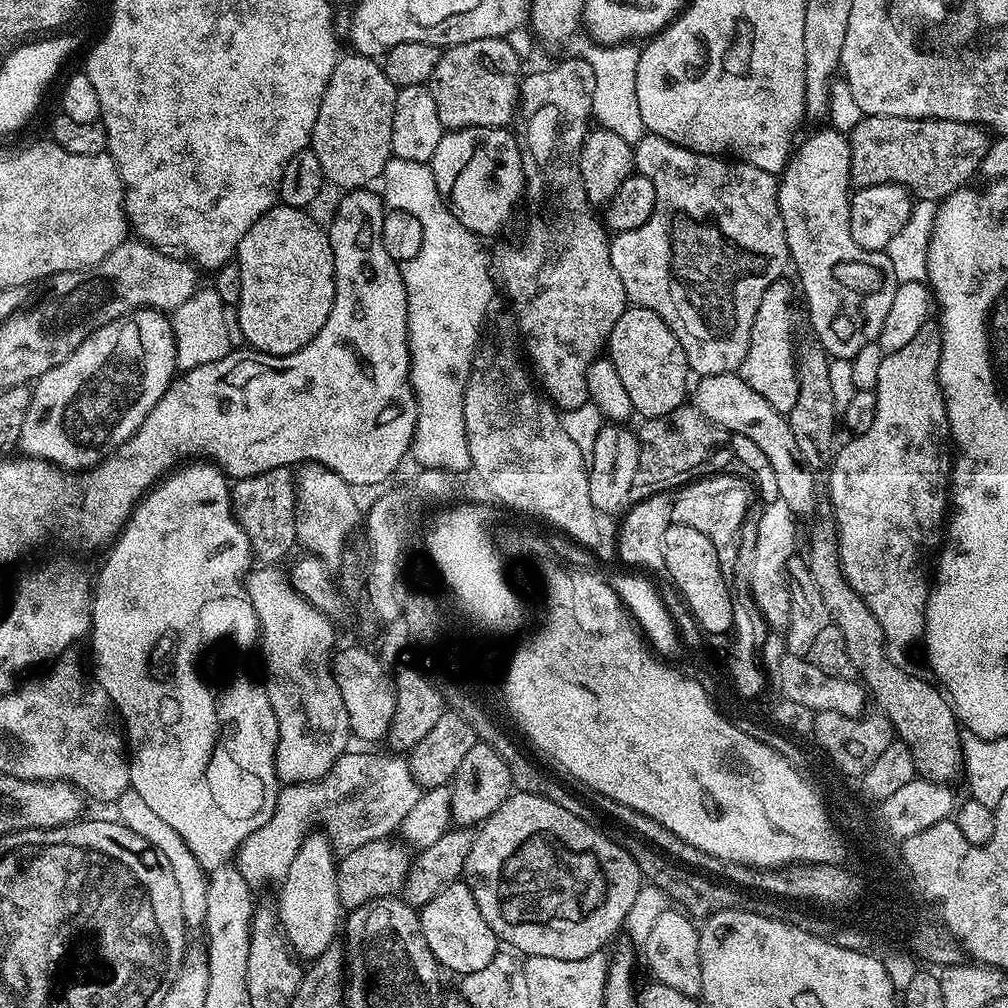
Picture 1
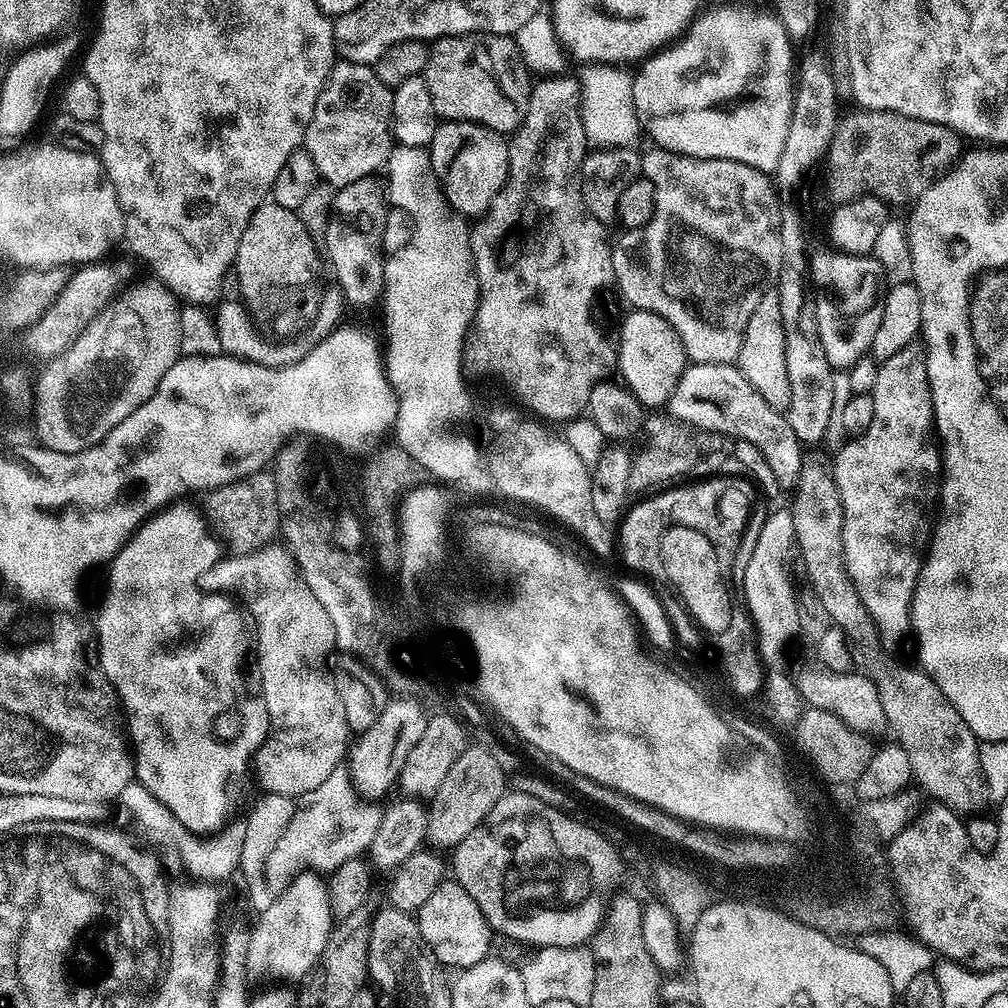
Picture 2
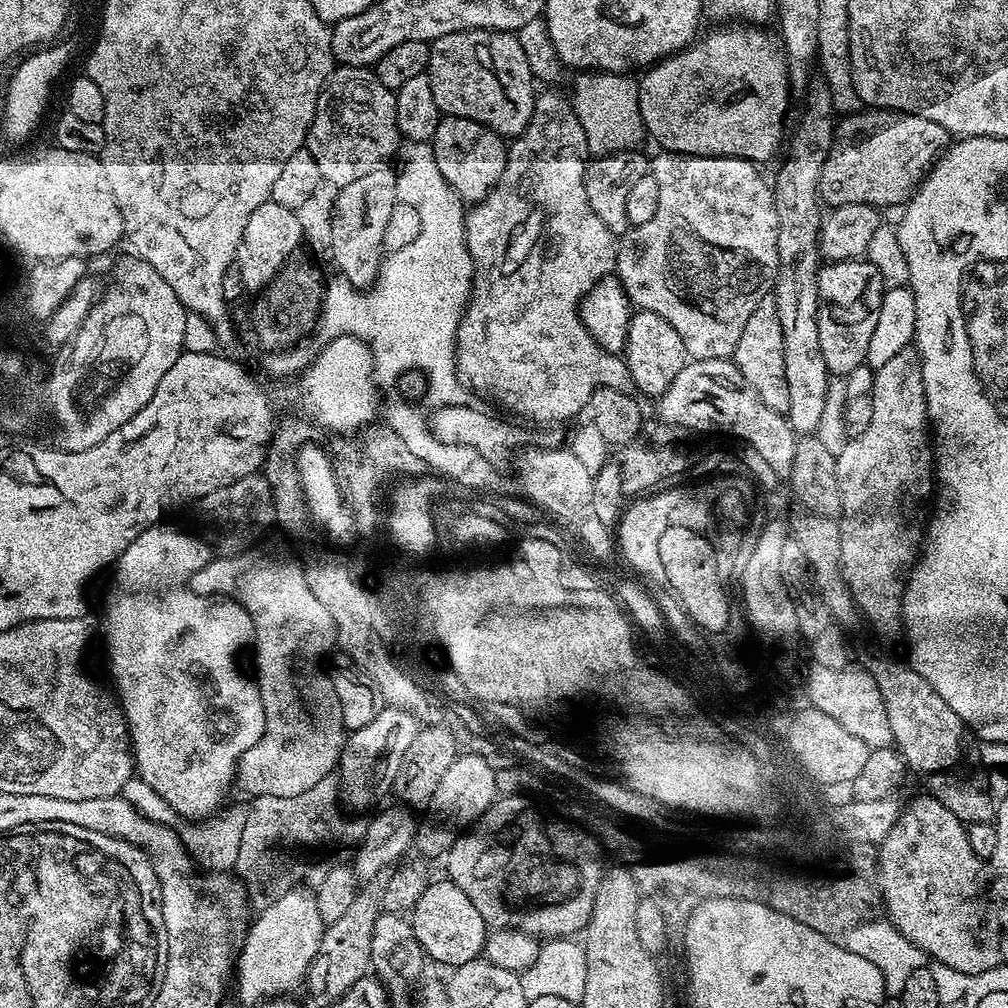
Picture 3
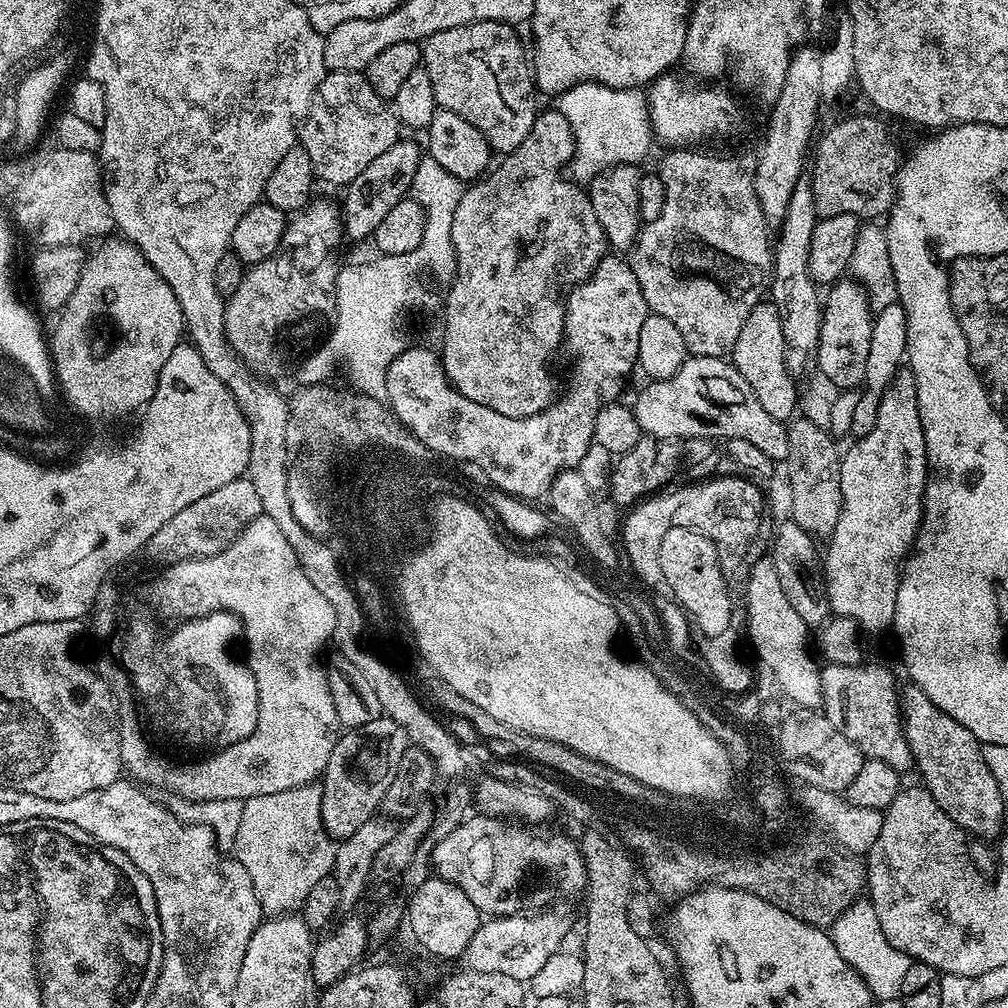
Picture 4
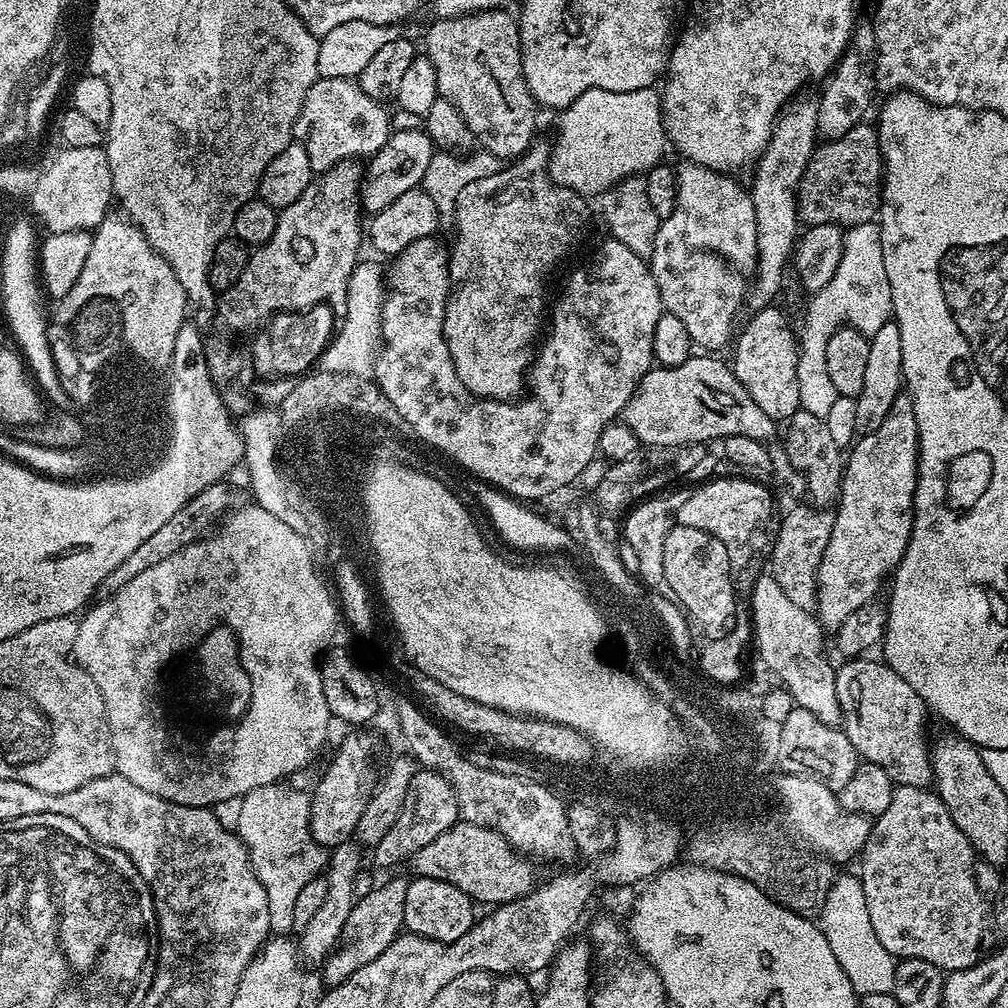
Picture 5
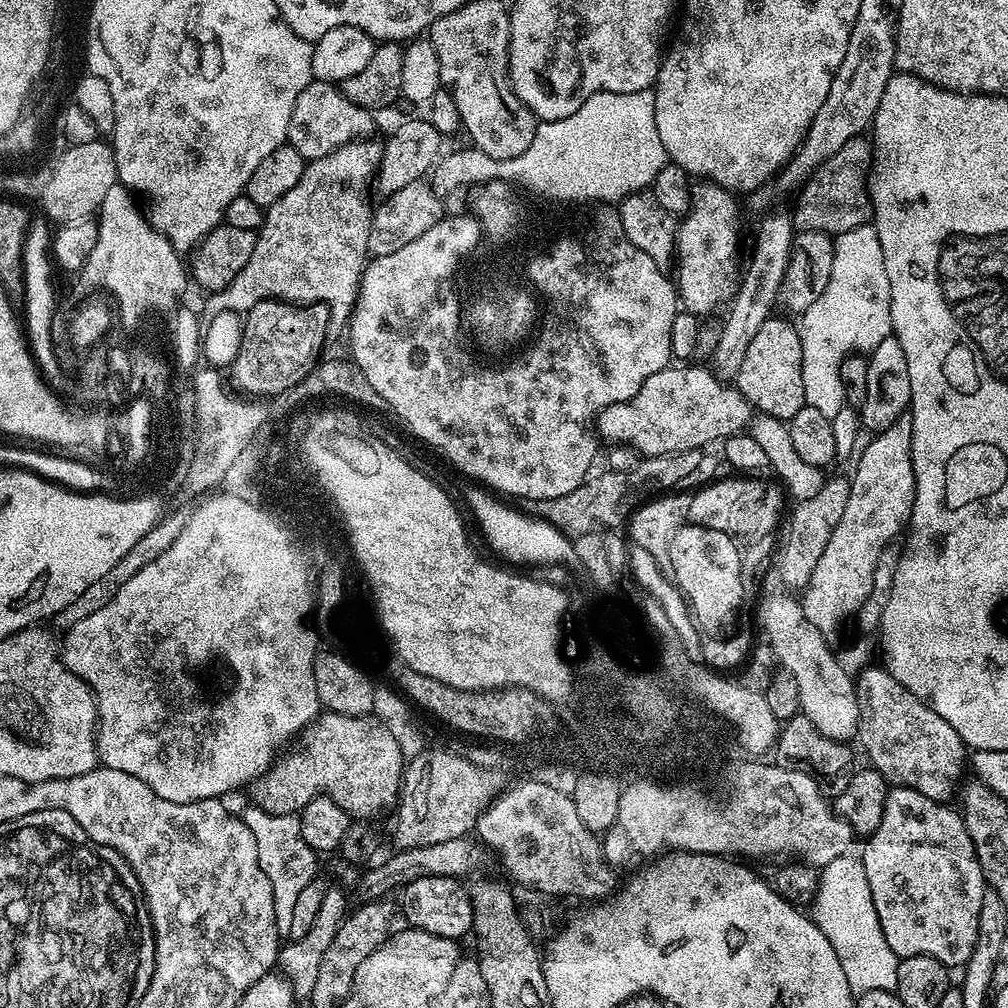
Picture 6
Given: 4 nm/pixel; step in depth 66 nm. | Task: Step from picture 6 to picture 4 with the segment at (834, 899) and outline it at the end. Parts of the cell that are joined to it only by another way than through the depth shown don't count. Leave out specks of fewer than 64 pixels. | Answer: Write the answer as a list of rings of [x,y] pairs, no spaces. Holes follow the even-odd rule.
[[[859,898],[831,924],[830,935],[838,954],[842,954],[845,962],[868,983],[873,997],[877,1001],[894,1000],[899,997],[902,981],[906,978],[906,970],[910,970],[914,961],[902,950],[895,949],[881,930],[882,926],[878,922],[878,915],[875,914],[871,901],[868,898]],[[844,928],[872,928],[876,940],[844,940],[848,936]]]

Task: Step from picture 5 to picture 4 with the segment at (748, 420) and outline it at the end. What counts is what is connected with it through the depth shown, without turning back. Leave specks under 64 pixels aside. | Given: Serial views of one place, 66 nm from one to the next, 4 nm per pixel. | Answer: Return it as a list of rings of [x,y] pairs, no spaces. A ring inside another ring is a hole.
[[[692,356],[670,378],[645,383],[640,397],[634,403],[641,433],[657,436],[659,440],[684,442],[687,436],[721,436],[725,441],[730,438],[746,438],[746,442],[758,446],[766,458],[773,462],[784,462],[787,458],[788,429],[785,421],[774,418],[754,398],[754,390],[746,383],[746,378],[727,359],[718,356]]]

